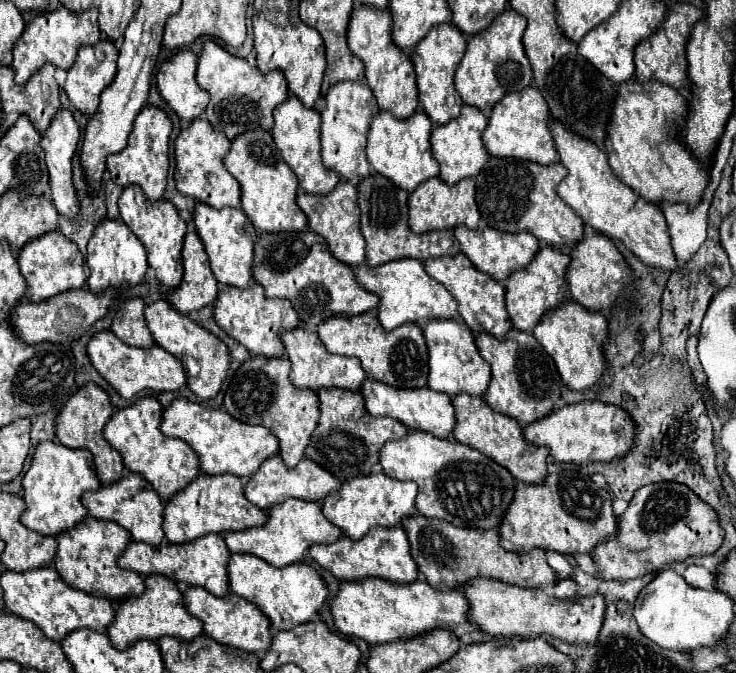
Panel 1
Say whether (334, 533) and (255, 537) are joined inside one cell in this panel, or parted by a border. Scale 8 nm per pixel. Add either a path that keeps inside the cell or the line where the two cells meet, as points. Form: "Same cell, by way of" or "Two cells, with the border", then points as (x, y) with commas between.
Same cell, by way of (296, 527), (278, 538)

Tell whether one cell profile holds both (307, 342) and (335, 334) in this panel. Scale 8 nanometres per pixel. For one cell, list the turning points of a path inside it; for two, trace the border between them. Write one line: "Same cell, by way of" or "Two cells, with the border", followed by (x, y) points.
Two cells, with the border (316, 330), (321, 345), (324, 345), (324, 348), (330, 354), (357, 358), (357, 361), (361, 364), (361, 369), (364, 370), (367, 377)

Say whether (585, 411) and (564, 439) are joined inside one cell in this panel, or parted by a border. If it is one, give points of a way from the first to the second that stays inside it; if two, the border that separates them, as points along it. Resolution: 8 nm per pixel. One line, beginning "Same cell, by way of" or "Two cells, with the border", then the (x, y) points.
Same cell, by way of (587, 433)

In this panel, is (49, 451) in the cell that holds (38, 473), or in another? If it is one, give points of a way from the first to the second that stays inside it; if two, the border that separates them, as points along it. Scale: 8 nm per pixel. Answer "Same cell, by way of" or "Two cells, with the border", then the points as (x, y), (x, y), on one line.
Same cell, by way of (46, 464)

